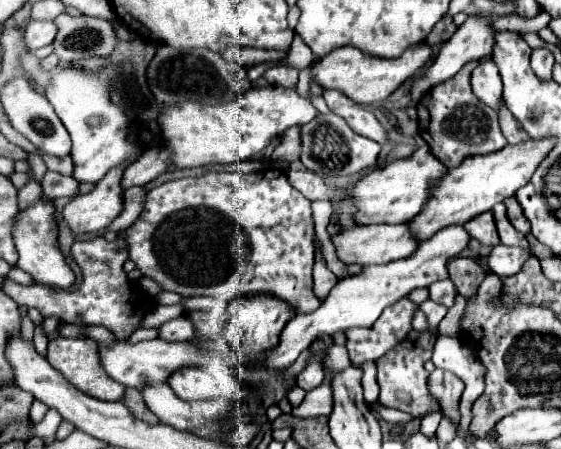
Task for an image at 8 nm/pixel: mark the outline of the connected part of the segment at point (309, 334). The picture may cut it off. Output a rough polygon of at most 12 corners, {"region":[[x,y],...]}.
{"region":[[461,225],[413,257],[339,279],[319,309],[299,313],[265,351],[287,369],[323,335],[373,325],[413,289],[449,277],[467,249]]}

